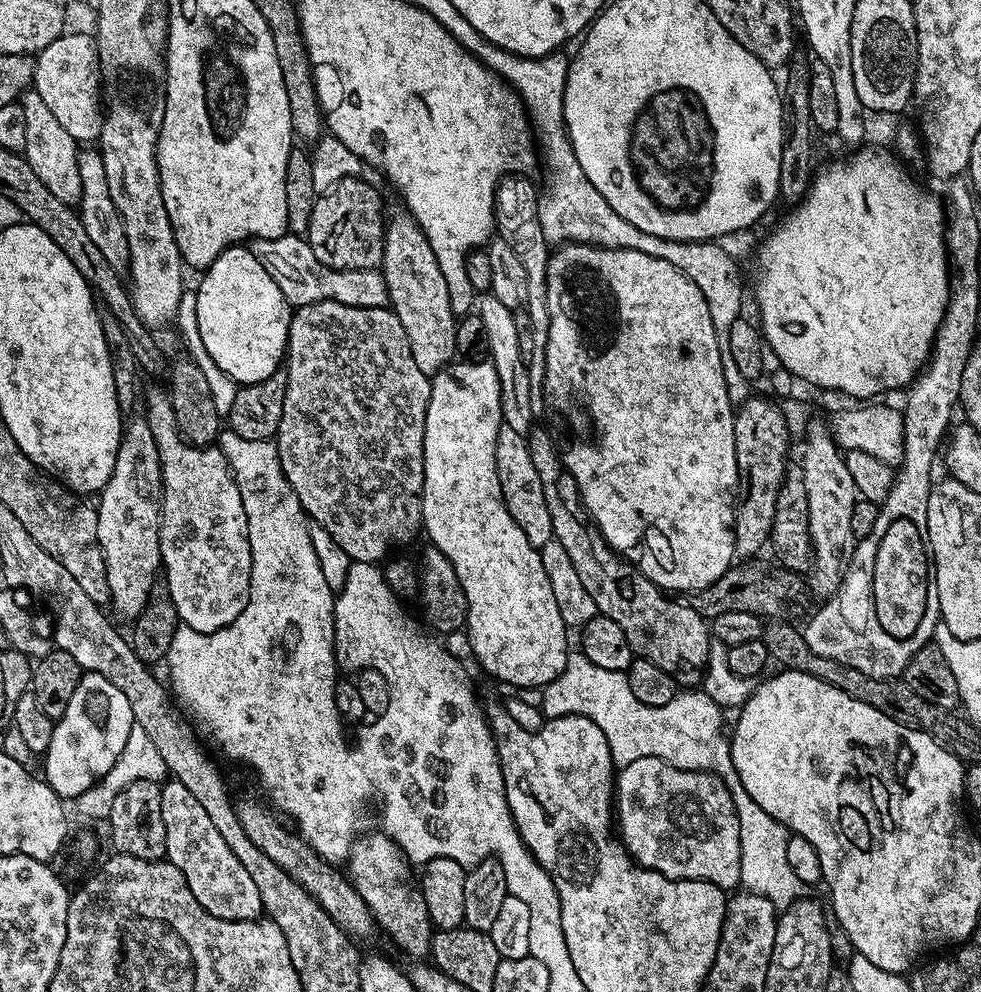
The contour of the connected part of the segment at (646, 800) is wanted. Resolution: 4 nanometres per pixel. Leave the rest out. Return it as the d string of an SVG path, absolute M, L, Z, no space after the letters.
M638 758L638 762L630 762L619 769L614 788L618 793L619 839L641 868L649 868L672 880L705 880L725 890L735 889L740 884L740 819L732 801L732 791L722 780L711 772L691 772L670 766L662 758Z

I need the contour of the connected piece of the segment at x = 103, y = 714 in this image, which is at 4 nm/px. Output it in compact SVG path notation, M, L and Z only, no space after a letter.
M84 672L78 682L78 690L70 698L70 706L66 706L66 714L55 721L54 738L50 738L50 746L43 753L43 779L65 801L83 797L90 786L94 786L106 774L110 774L110 766L118 762L118 754L126 747L126 738L130 738L130 730L134 721L130 702L114 682L106 682L102 674Z

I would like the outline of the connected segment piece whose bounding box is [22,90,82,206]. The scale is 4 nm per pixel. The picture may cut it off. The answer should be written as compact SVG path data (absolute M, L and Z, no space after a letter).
M29 90L22 97L24 113L26 114L26 146L22 153L27 160L30 170L46 182L46 187L50 189L62 202L73 206L79 205L82 198L82 178L78 178L78 142L66 134L62 122L54 118L54 114L42 102L42 94L34 90Z

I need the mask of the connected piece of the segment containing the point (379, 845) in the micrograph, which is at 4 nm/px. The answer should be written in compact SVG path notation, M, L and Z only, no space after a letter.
M377 834L377 836L361 835L348 852L346 872L356 887L358 894L364 900L366 906L372 911L373 921L397 944L405 948L412 958L429 951L432 943L434 927L428 916L426 903L419 891L408 884L408 868L410 862L404 857L398 847L389 836Z

